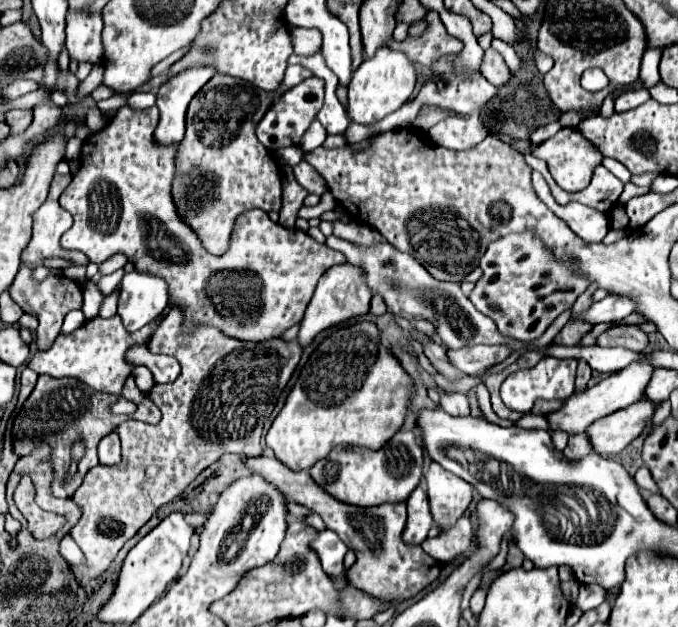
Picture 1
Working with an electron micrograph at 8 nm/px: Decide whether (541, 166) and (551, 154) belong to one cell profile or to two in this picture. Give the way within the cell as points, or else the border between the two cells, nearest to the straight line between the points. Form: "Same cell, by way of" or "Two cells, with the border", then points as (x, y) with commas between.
Two cells, with the border (531, 152), (535, 157), (547, 163), (548, 170), (554, 181), (557, 182), (561, 189), (564, 189)

